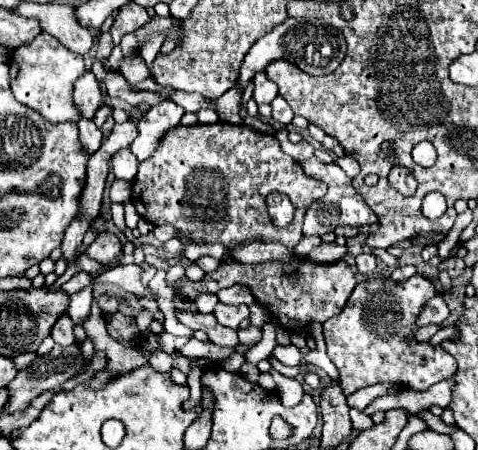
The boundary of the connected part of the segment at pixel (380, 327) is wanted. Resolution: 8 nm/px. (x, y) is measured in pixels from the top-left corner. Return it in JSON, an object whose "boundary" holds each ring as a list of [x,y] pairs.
{"boundary":[[[374,274],[356,284],[342,312],[324,322],[324,340],[330,360],[340,372],[340,386],[344,394],[352,394],[358,388],[392,382],[410,390],[428,390],[440,380],[448,380],[456,374],[456,360],[444,348],[436,348],[430,342],[416,342],[416,318],[424,304],[438,294],[434,282],[414,274],[402,282],[399,304],[394,300],[394,280],[388,274]]]}

